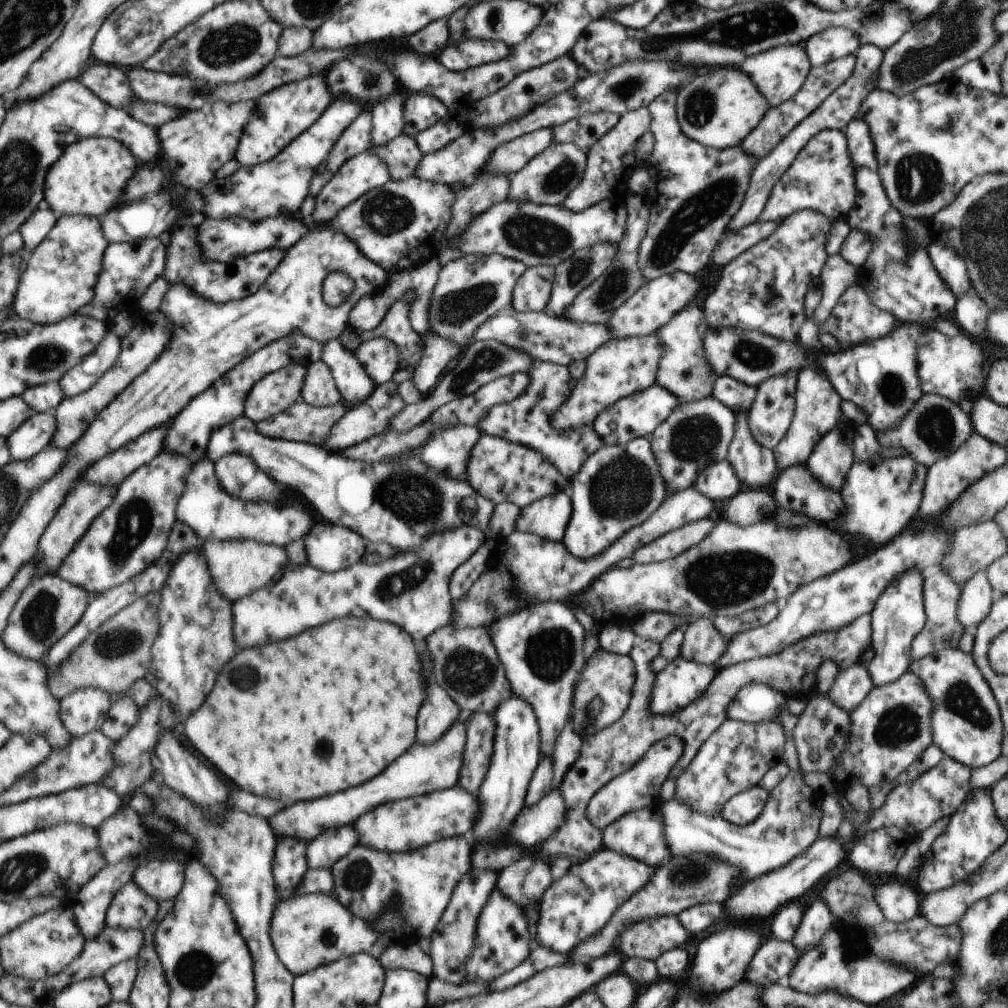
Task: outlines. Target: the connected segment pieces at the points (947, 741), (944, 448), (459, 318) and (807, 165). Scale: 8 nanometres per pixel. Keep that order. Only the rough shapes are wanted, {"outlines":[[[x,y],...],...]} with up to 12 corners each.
{"outlines":[[[973,655],[911,660],[933,744],[977,769],[1004,754],[1000,704]],[[924,392],[876,440],[929,467],[973,436],[961,404]],[[470,253],[440,270],[430,328],[464,348],[511,304],[525,263]],[[821,130],[774,185],[758,221],[856,204],[846,136]]]}

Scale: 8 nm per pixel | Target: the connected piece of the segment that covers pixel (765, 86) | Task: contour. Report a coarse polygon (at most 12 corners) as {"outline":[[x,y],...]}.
{"outline":[[805,47],[746,58],[745,71],[776,108],[794,98],[812,67]]}

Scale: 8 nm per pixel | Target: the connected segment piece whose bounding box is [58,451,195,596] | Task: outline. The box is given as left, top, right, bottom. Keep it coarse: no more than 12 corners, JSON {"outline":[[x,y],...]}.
{"outline":[[164,451],[59,574],[100,596],[165,556],[195,464]]}

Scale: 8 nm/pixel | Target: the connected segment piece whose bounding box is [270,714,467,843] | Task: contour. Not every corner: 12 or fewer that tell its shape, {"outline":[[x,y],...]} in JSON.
{"outline":[[466,714],[386,774],[286,808],[278,838],[311,843],[398,798],[458,785]]}

